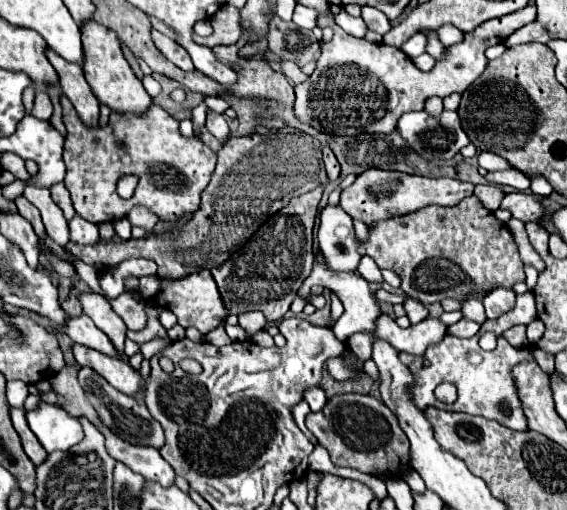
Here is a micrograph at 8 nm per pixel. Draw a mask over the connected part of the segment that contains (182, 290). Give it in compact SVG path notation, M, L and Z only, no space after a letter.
M200 269L192 275L186 275L180 281L170 281L170 279L160 279L160 289L158 293L152 297L152 303L156 307L164 307L170 309L176 317L178 317L178 325L182 327L196 327L202 335L210 333L212 329L216 329L220 325L220 319L226 315L226 309L222 305L222 299L218 295L218 287L210 275L208 269Z

